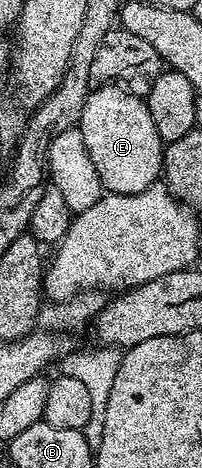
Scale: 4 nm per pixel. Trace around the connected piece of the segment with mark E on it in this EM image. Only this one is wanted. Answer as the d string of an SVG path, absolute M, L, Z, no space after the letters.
M117 87L92 88L85 99L85 111L81 111L77 127L85 139L85 151L89 151L89 159L93 159L93 167L97 167L97 175L106 192L133 195L145 191L160 180L165 143L157 135L157 127L153 127L153 115L149 115L144 98L134 97L132 93Z

